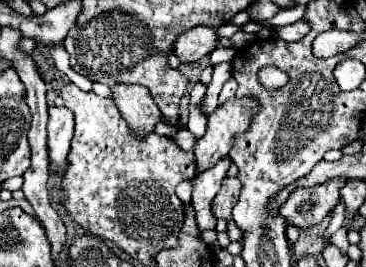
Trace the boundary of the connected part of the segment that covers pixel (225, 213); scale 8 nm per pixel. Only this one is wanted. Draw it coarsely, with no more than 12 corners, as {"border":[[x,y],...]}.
{"border":[[225,177],[213,199],[211,211],[217,219],[231,219],[239,199],[241,181]]}

